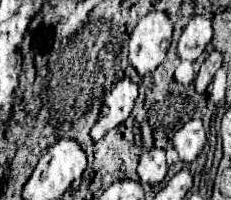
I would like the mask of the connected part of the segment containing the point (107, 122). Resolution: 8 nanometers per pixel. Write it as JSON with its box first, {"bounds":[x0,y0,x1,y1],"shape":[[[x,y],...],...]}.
{"bounds":[91,76,139,140],"shape":[[[129,76],[121,78],[115,84],[111,94],[105,96],[97,124],[91,128],[93,140],[99,140],[105,132],[109,132],[111,128],[119,126],[123,120],[129,118],[135,102],[137,102],[137,94],[139,94],[139,84],[133,82]]]}

